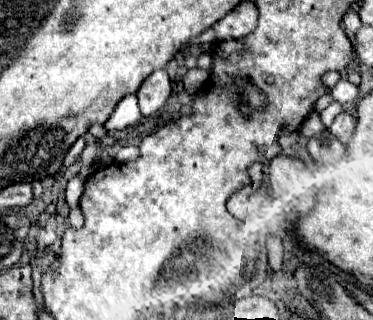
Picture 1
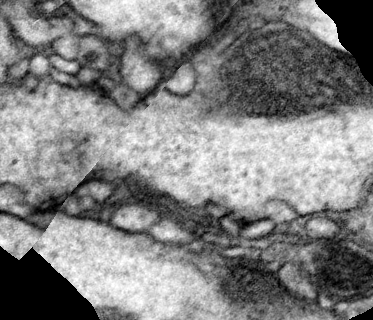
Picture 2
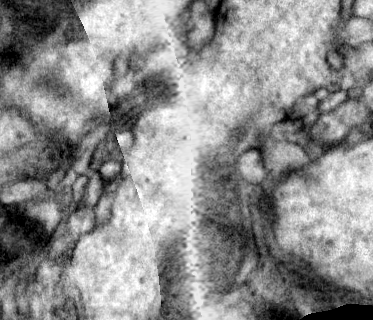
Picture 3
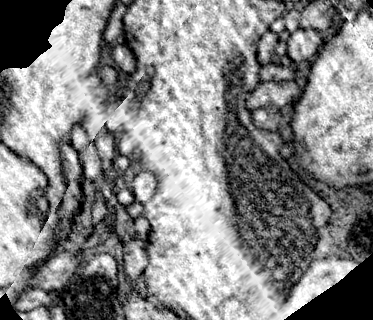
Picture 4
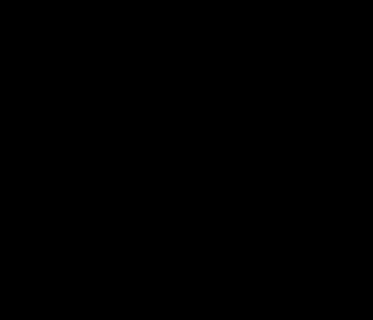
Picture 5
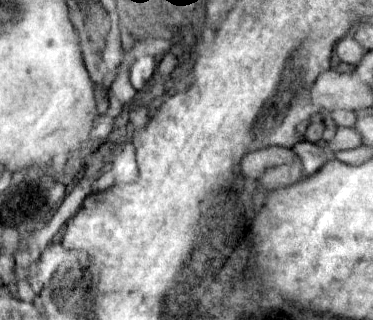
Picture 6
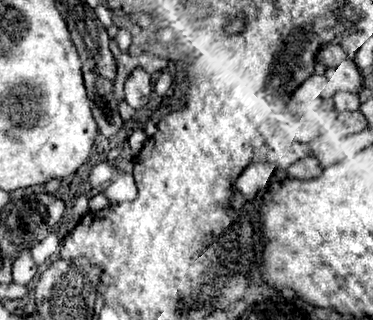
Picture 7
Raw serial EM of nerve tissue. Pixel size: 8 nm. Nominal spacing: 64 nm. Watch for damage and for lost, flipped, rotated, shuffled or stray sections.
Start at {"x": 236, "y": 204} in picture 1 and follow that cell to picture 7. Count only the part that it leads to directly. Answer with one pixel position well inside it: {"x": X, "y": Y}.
{"x": 309, "y": 168}

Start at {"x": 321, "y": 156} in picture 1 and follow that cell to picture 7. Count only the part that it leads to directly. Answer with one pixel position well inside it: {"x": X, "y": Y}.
{"x": 347, "y": 123}

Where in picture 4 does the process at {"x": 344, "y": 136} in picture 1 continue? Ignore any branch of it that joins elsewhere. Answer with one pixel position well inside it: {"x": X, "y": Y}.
{"x": 318, "y": 14}

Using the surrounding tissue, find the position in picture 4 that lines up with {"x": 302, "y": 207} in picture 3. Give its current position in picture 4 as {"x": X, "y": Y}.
{"x": 327, "y": 128}

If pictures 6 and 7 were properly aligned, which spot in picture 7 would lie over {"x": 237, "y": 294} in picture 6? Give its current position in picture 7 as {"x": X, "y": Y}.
{"x": 251, "y": 290}

